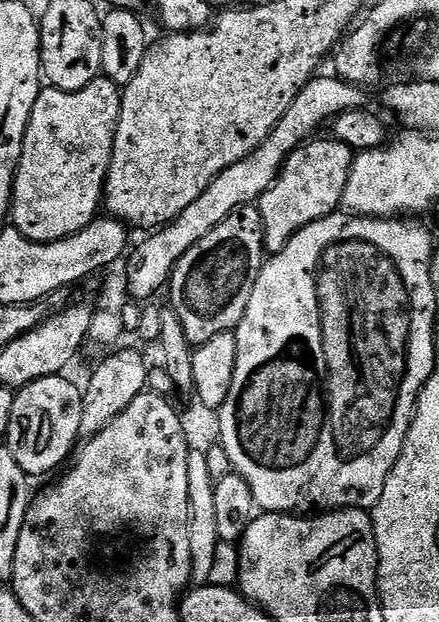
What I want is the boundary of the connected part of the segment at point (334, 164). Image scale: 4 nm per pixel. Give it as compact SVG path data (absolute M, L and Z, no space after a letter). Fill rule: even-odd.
M317 139L306 140L285 160L281 174L261 196L259 208L265 228L265 247L270 254L283 251L283 247L287 247L287 243L303 227L323 219L341 205L355 150L336 139L313 140Z

